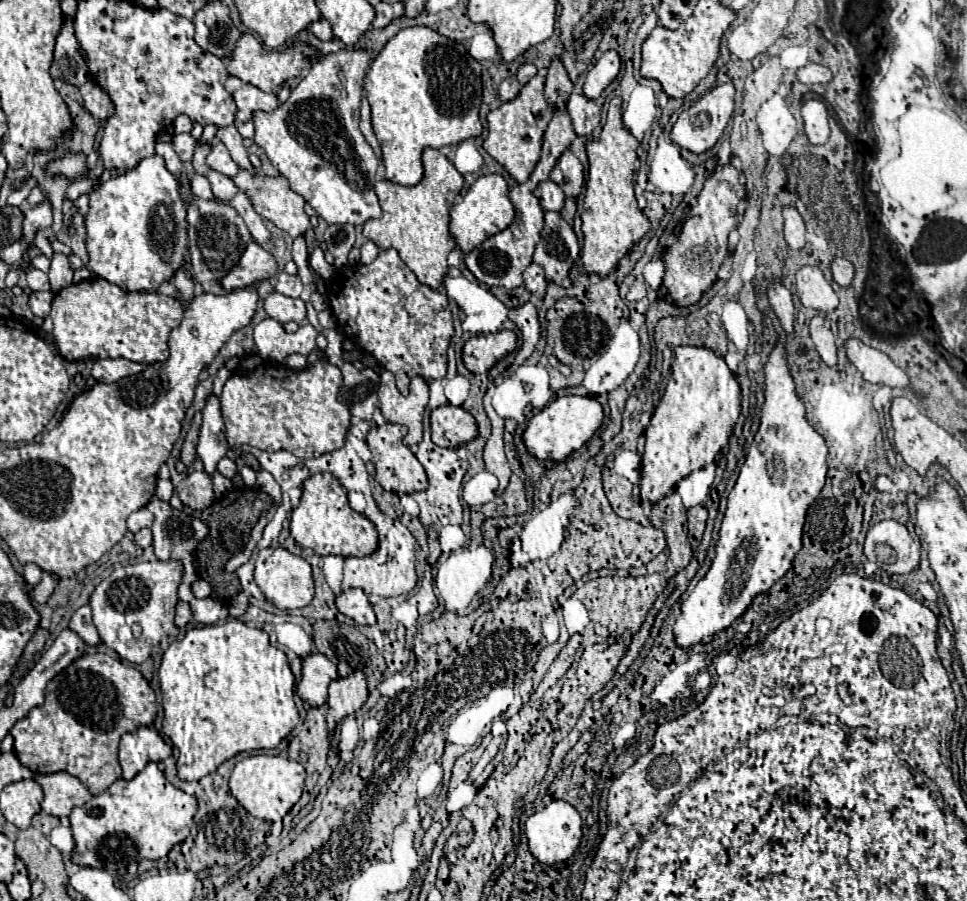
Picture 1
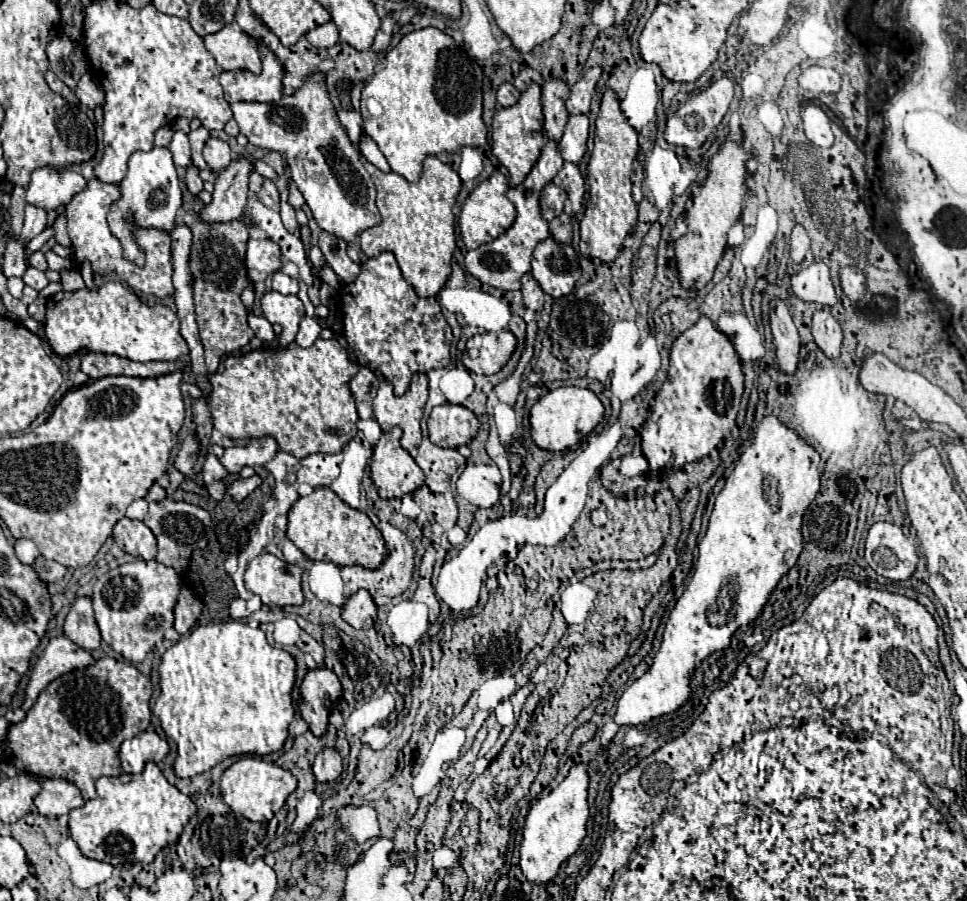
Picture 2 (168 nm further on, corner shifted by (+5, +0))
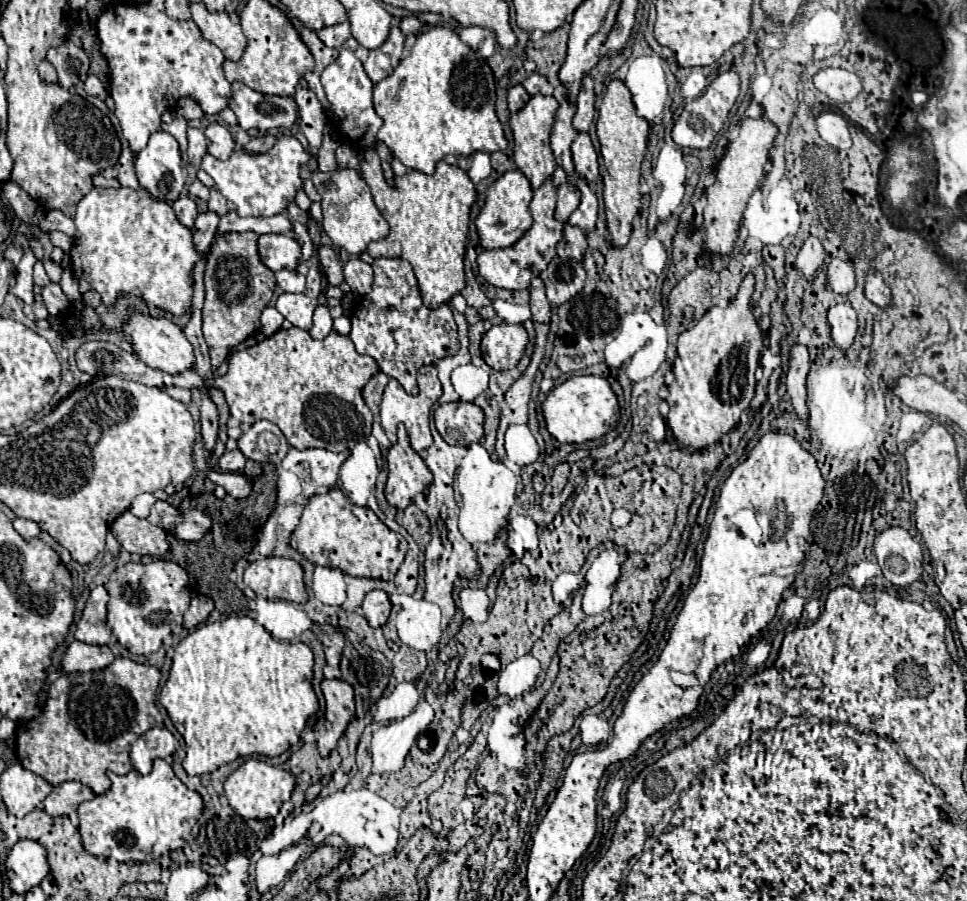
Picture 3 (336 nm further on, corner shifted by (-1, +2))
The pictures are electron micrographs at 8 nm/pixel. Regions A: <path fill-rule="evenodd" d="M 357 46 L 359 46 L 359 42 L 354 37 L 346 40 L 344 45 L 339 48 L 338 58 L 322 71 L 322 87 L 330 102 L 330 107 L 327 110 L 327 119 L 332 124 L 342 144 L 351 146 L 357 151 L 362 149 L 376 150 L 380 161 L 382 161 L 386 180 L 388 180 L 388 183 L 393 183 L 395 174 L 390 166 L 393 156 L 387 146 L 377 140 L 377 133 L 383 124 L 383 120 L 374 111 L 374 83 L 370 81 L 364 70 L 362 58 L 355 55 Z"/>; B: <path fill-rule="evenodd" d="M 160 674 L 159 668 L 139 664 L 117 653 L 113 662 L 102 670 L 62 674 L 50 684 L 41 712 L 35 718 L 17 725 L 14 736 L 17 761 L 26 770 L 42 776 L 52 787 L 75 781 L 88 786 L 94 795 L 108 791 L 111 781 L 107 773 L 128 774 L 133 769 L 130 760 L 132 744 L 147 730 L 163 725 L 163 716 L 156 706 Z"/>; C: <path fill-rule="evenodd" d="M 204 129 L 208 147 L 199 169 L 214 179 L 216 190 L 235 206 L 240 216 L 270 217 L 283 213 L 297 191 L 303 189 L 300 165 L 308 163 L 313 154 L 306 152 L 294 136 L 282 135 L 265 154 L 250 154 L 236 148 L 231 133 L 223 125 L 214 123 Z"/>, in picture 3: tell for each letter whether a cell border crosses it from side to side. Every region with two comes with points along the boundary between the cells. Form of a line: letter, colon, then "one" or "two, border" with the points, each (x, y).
A: one
B: one
C: two, border (235, 147), (224, 160), (207, 153)

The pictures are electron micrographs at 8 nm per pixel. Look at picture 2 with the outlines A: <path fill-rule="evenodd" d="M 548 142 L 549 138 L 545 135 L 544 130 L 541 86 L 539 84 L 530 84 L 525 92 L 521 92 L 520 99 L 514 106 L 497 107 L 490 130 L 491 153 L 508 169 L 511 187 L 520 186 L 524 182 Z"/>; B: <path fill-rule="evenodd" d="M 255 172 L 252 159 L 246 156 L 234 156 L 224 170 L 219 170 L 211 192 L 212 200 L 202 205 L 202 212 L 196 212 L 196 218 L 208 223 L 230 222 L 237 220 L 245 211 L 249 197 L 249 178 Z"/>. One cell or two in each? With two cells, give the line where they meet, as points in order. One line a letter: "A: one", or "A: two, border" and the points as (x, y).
A: one
B: one

